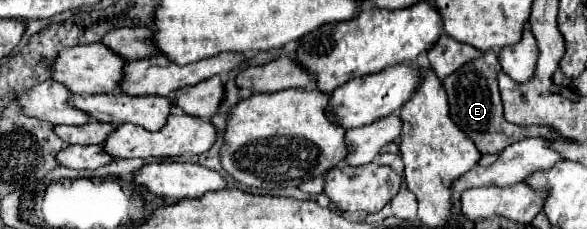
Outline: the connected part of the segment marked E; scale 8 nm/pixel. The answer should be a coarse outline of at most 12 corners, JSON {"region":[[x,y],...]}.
{"region":[[496,59],[448,75],[450,117],[480,153],[558,135],[502,117]]}

